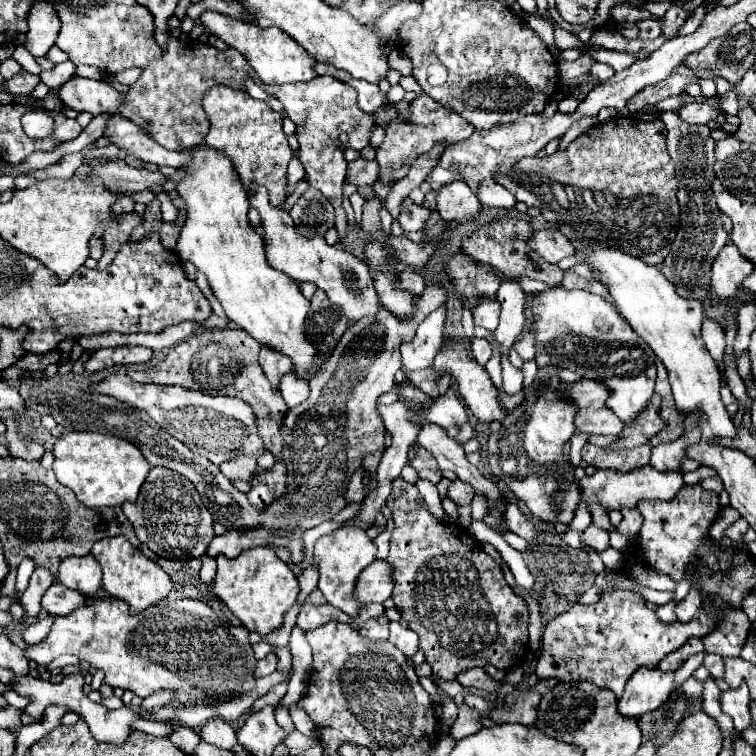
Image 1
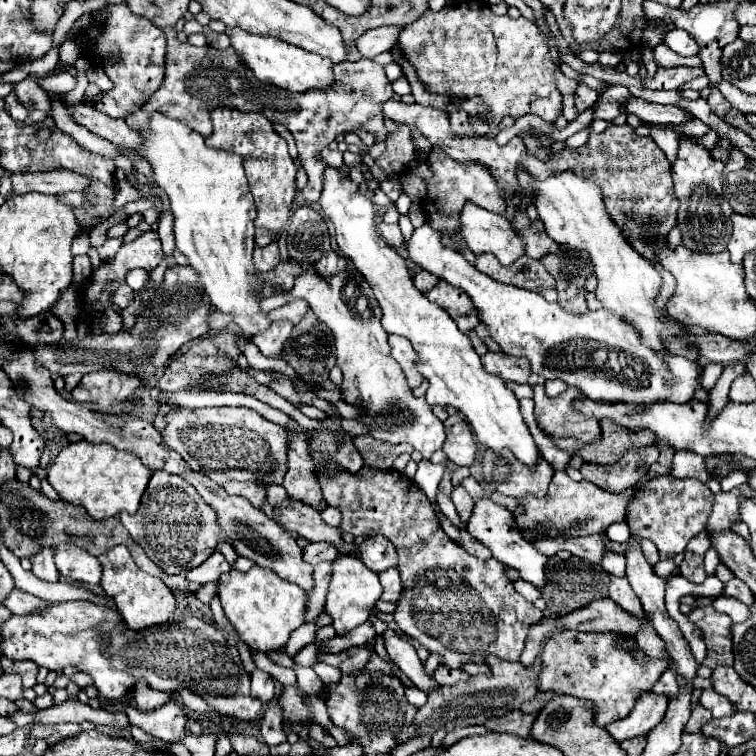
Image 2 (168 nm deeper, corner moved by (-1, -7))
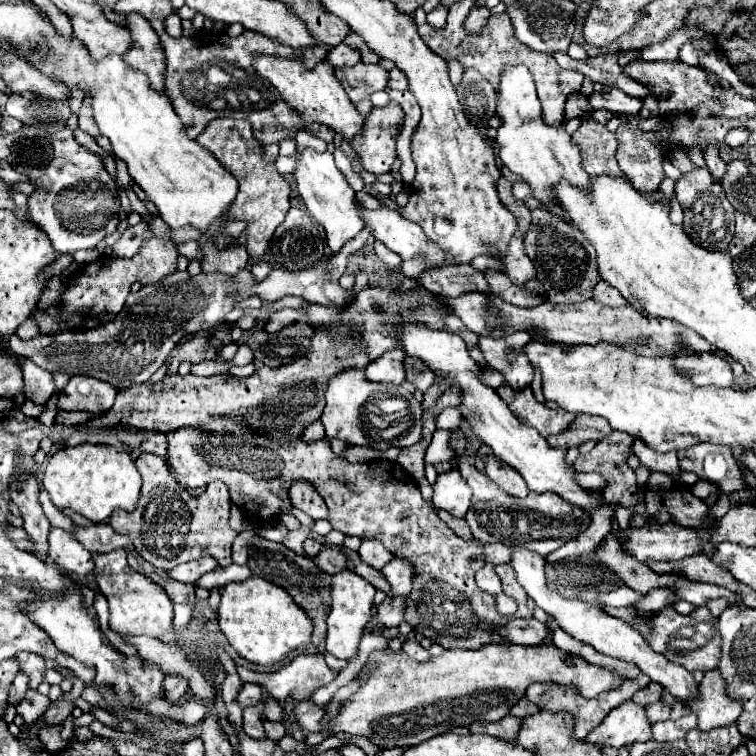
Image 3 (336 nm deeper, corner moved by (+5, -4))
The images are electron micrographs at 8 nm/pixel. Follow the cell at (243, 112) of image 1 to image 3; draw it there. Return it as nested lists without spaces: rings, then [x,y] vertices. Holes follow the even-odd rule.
[[[214,119],[206,125],[196,141],[212,151],[212,155],[216,155],[216,159],[220,159],[220,163],[236,175],[240,191],[230,207],[230,215],[234,219],[248,221],[248,227],[238,243],[246,245],[250,257],[258,261],[264,255],[276,227],[284,221],[290,209],[290,183],[274,169],[272,163],[266,163],[262,159],[262,143],[254,137],[252,125],[246,119]]]

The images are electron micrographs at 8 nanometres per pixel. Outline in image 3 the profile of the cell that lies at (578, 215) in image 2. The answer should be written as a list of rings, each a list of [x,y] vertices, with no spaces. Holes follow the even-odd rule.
[[[508,67],[508,71],[504,71],[502,75],[498,93],[500,99],[496,113],[504,121],[496,135],[500,163],[530,185],[532,197],[538,199],[546,211],[564,219],[566,211],[564,207],[560,207],[560,203],[556,203],[554,197],[554,187],[560,183],[560,179],[566,179],[572,187],[578,187],[580,191],[590,191],[590,175],[580,165],[580,149],[572,143],[572,137],[564,131],[564,125],[548,127],[542,121],[536,87],[526,67]]]

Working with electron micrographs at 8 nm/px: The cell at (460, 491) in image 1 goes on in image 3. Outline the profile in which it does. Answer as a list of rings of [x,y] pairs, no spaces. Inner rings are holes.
[[[458,469],[438,475],[434,485],[434,495],[432,495],[432,501],[436,507],[446,509],[454,517],[464,517],[470,509],[470,497],[472,497],[472,491],[462,479]]]

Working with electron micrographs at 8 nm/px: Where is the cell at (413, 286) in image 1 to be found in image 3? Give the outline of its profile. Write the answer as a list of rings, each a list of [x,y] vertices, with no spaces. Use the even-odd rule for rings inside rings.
[[[450,265],[450,267],[434,267],[422,271],[416,281],[438,295],[444,297],[458,297],[466,291],[482,291],[488,293],[490,287],[482,275],[482,271],[472,269],[470,265]]]

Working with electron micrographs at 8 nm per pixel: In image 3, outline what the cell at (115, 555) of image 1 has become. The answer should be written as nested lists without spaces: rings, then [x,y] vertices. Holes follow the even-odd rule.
[[[116,549],[104,555],[94,555],[96,567],[94,575],[102,595],[108,599],[110,605],[110,629],[122,635],[150,635],[162,639],[172,633],[172,601],[166,591],[156,585],[150,577],[130,569],[126,563],[126,551]]]

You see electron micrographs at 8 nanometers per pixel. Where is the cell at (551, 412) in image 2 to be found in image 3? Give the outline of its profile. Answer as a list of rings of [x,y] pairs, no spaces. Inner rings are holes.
[[[502,385],[498,389],[498,395],[512,407],[512,413],[524,425],[534,427],[542,437],[550,437],[566,431],[576,419],[576,415],[566,413],[564,409],[548,409],[546,405],[542,405],[534,397],[530,387],[524,387],[522,391],[518,391],[508,385]]]

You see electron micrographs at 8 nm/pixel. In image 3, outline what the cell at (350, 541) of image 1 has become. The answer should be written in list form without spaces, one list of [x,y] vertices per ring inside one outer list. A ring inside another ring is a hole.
[[[344,569],[332,577],[332,589],[330,589],[332,603],[328,613],[328,637],[326,637],[328,653],[332,653],[338,659],[352,659],[356,655],[362,631],[366,629],[372,615],[374,593],[376,593],[376,587],[370,585],[360,575],[352,573],[350,569]]]

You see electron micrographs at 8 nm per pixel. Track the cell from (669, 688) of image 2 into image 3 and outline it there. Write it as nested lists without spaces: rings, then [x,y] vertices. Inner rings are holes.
[[[650,683],[648,687],[640,689],[640,691],[632,697],[632,701],[636,701],[636,703],[640,703],[640,705],[646,707],[646,705],[652,705],[652,703],[660,701],[660,699],[662,699],[662,693],[664,693],[664,687],[662,687],[662,685]]]

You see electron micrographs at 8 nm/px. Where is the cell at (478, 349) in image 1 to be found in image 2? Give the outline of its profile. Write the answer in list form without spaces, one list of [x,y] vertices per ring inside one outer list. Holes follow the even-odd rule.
[[[486,352],[482,356],[482,364],[488,372],[498,374],[500,378],[504,378],[506,382],[518,382],[518,384],[526,384],[528,376],[532,374],[530,370],[530,362],[526,362],[526,358],[514,358],[514,356],[506,356],[502,352]]]

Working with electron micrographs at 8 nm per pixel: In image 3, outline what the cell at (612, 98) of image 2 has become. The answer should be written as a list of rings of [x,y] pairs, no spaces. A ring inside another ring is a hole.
[[[576,93],[576,95],[572,95],[572,99],[568,99],[564,115],[566,115],[566,119],[582,117],[582,115],[584,115],[586,111],[590,111],[590,109],[592,109],[592,105],[590,105],[588,97],[586,97],[586,95],[582,95],[582,93]]]

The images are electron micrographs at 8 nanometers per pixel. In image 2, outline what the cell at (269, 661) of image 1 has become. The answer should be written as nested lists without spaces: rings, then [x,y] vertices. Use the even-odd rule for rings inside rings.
[[[254,670],[250,676],[252,676],[252,696],[258,698],[264,704],[272,702],[274,696],[276,696],[274,680],[266,672],[262,672],[262,670]]]

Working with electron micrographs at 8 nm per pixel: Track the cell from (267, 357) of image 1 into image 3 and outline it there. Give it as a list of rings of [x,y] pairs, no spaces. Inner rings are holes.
[[[284,309],[274,313],[271,321],[268,321],[268,323],[264,325],[264,331],[266,331],[266,333],[280,333],[284,327],[293,323],[291,313],[292,311],[290,309]]]

